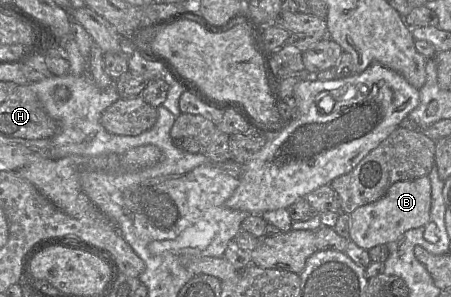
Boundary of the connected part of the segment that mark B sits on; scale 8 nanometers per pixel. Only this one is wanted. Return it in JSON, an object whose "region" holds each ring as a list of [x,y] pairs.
{"region":[[[428,176],[396,182],[382,198],[350,214],[349,240],[367,251],[378,245],[386,245],[396,241],[408,230],[426,225],[430,219],[430,209],[431,183]]]}

